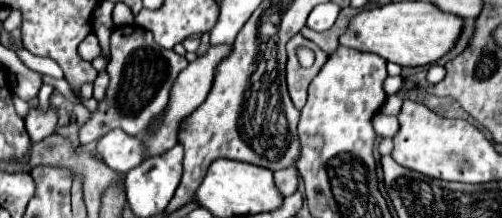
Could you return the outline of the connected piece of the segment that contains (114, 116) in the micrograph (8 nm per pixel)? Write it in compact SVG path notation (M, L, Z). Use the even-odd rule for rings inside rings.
M138 25L116 27L110 37L110 51L112 51L112 59L106 67L110 75L110 85L106 89L102 103L98 103L98 109L78 129L78 145L88 145L92 141L98 141L102 135L106 135L116 127L120 127L128 135L140 137L148 127L150 119L162 113L162 109L168 103L168 95L174 79L188 65L186 57L180 57L174 51L160 47L150 35L150 31Z

